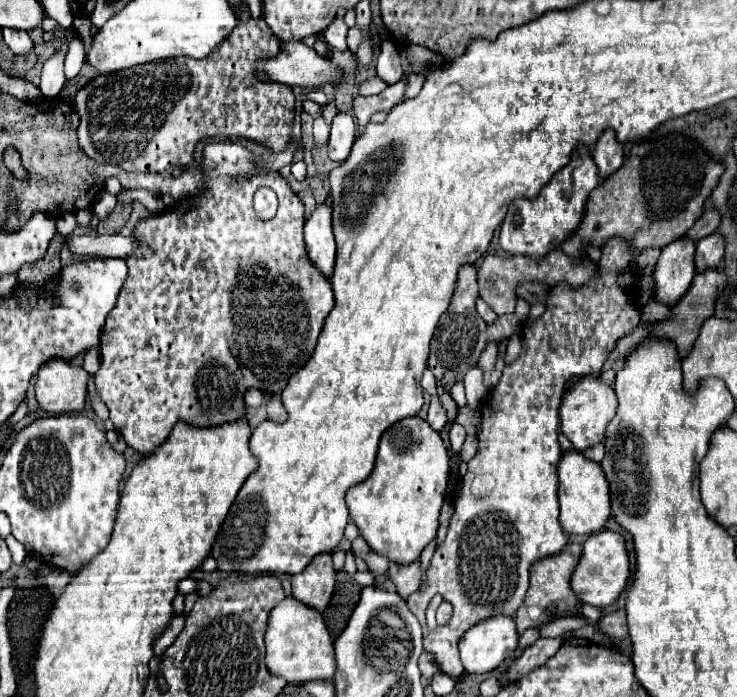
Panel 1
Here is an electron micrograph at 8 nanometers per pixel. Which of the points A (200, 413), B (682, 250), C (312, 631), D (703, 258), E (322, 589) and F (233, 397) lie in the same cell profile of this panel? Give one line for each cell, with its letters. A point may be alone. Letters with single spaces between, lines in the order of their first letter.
A F
B
C
D
E

